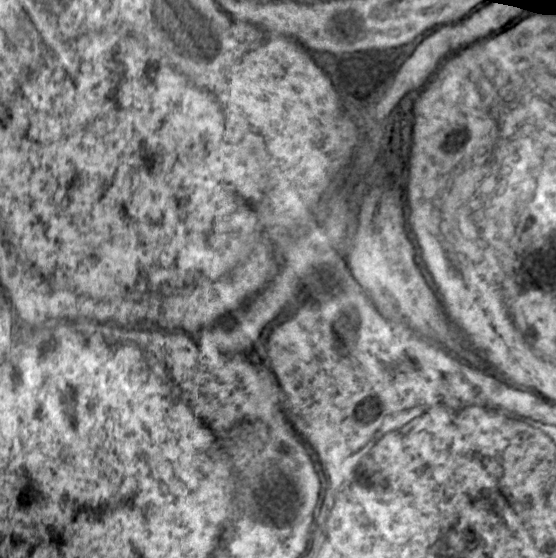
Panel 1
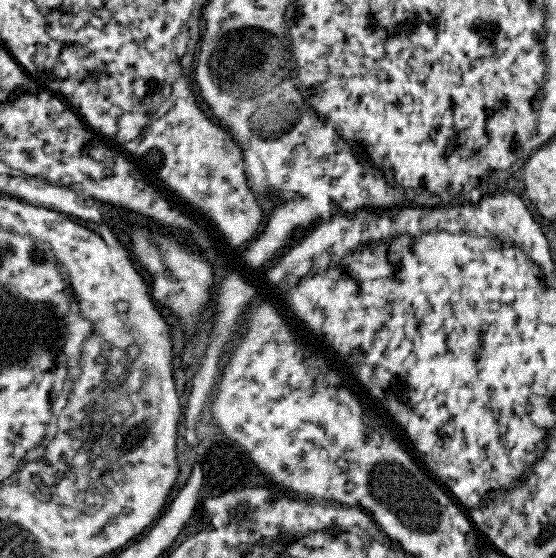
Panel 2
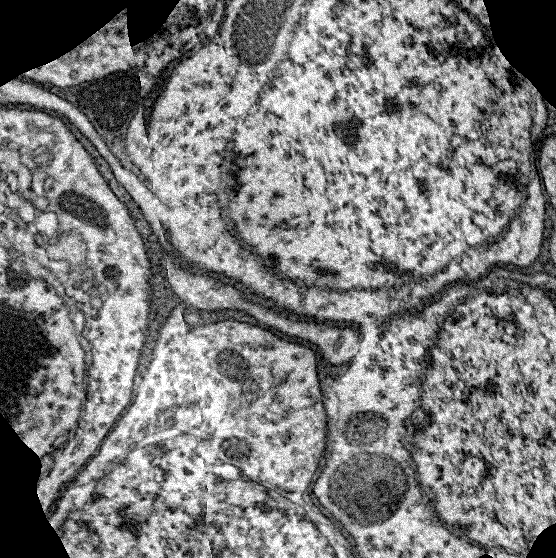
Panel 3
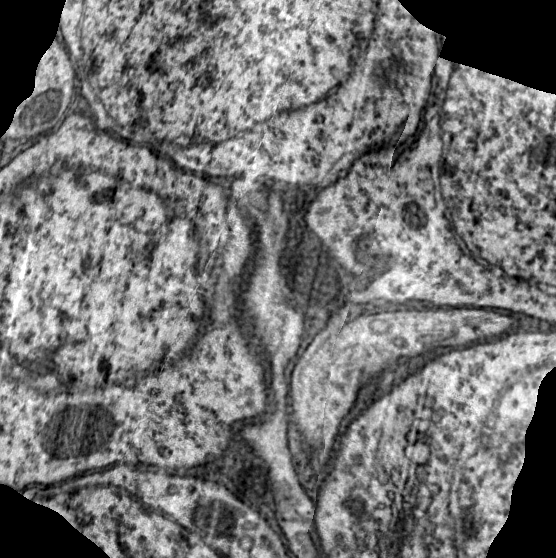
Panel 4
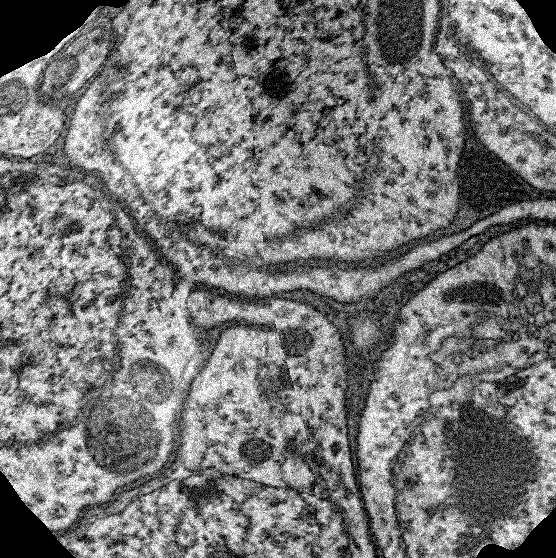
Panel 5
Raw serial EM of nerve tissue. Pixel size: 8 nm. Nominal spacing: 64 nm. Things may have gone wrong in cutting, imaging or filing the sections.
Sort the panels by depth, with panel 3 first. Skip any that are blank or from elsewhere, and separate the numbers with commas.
3, 5, 2, 1, 4

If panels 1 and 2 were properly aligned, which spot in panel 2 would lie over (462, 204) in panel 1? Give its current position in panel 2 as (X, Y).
(120, 378)

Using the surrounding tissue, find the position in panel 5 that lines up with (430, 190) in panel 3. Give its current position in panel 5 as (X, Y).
(185, 136)

